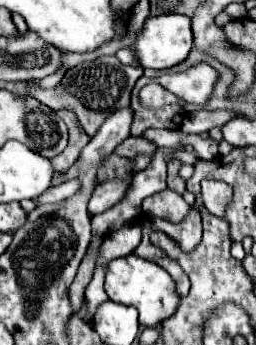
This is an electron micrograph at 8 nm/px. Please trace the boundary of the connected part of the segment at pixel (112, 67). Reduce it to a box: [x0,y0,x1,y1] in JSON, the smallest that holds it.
[33,57,144,137]

